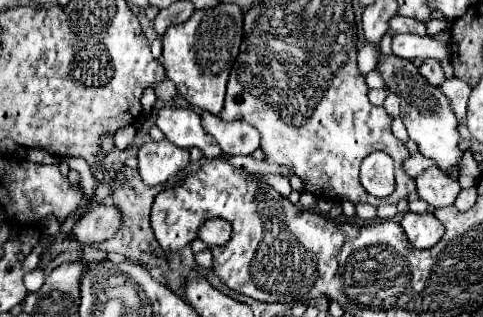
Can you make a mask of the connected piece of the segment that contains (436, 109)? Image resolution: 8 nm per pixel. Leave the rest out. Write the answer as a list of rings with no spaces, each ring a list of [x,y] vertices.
[[[378,51],[378,65],[376,65],[380,77],[386,83],[386,89],[390,89],[392,93],[396,93],[400,97],[400,115],[402,121],[408,129],[410,139],[414,139],[418,143],[418,149],[422,155],[432,157],[438,167],[450,175],[458,175],[458,161],[462,157],[460,149],[458,149],[458,121],[454,117],[454,113],[450,111],[448,99],[444,97],[444,93],[440,91],[440,87],[430,85],[428,81],[424,81],[424,77],[420,75],[418,67],[408,61],[408,59],[400,59],[396,55],[384,55],[382,51]]]

